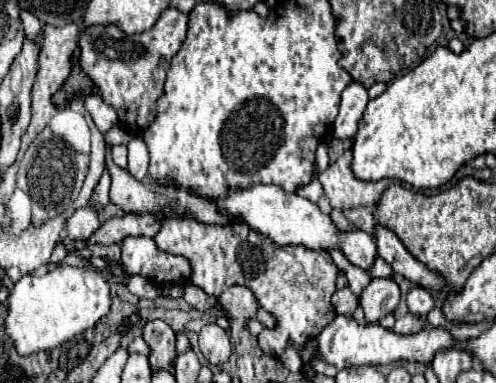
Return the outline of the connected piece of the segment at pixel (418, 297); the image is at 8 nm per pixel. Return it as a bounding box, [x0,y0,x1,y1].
[407,286,435,316]

